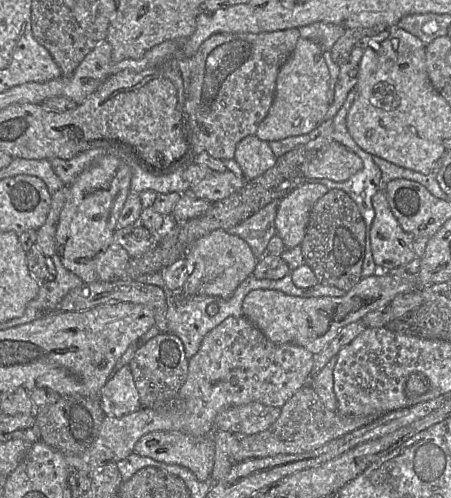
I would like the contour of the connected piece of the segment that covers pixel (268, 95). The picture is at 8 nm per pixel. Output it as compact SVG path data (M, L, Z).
M297 28L264 33L216 33L205 40L197 50L196 54L189 59L190 90L185 100L189 127L192 137L198 138L200 146L203 147L210 156L221 160L234 159L237 144L246 136L255 135L259 124L267 116L273 103L279 70L294 51L299 38L300 34Z

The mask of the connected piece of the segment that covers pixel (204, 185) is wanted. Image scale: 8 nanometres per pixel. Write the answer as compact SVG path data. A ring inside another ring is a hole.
M229 170L224 172L214 171L198 184L192 186L190 193L197 198L216 202L244 187L246 181L244 176L239 177Z

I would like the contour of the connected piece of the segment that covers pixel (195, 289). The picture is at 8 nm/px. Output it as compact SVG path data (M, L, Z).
M216 229L197 239L185 254L188 278L181 289L187 296L216 296L229 299L252 273L258 259L246 241L227 230Z

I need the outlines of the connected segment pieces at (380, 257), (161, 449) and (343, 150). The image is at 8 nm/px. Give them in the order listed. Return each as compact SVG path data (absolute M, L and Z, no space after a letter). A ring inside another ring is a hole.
M384 189L373 196L375 218L370 229L372 253L380 272L407 264L415 257L415 237L406 232L390 209Z
M178 431L152 432L140 438L134 453L186 467L203 482L211 479L215 443L211 435L195 437Z
M332 141L314 153L305 167L306 179L326 178L344 182L363 168L363 160L348 147Z

